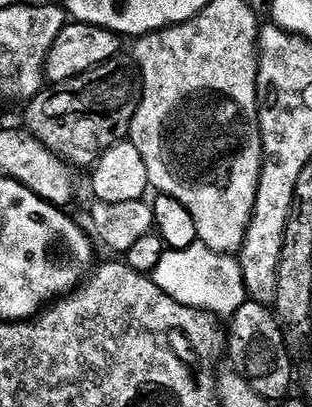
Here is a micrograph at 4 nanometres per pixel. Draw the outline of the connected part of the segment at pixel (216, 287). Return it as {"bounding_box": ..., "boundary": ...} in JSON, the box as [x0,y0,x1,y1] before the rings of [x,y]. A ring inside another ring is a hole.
{"bounding_box":[153,243,248,319],"boundary":[[[196,243],[184,249],[167,249],[161,255],[161,263],[157,263],[153,274],[153,280],[165,295],[172,297],[177,303],[188,305],[190,309],[203,309],[205,312],[214,313],[223,319],[230,319],[237,310],[248,300],[241,267],[234,256],[226,253],[218,253],[210,249],[208,245]]]}

